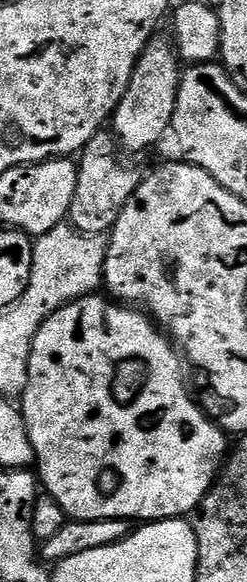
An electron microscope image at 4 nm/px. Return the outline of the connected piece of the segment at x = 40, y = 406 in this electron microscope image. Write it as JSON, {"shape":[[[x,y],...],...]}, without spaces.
{"shape":[[[94,292],[87,297],[78,297],[75,301],[70,301],[65,307],[49,315],[45,323],[41,323],[33,339],[33,347],[29,355],[29,383],[21,398],[21,408],[29,431],[29,439],[33,443],[38,480],[46,496],[57,499],[57,503],[61,503],[68,518],[73,521],[123,517],[132,523],[150,523],[186,518],[198,510],[204,495],[215,484],[229,453],[228,434],[220,429],[218,424],[204,412],[201,405],[187,394],[187,385],[183,382],[184,362],[181,360],[180,350],[168,340],[164,330],[157,327],[156,322],[146,312],[123,303],[116,303],[106,296],[103,296],[104,298],[99,296],[98,292]]]}

